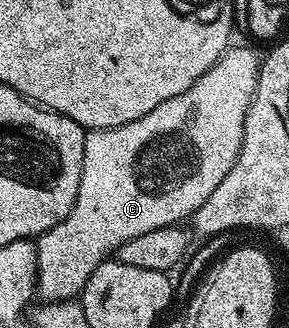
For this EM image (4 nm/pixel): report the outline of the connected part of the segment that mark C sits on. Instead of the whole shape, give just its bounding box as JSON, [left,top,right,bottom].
[36,46,259,301]

